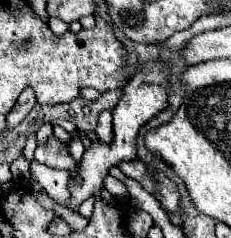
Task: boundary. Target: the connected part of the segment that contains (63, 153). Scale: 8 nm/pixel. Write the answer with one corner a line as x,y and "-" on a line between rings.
54,133
48,137
48,141
44,145
36,147
34,157
36,157
38,163
44,163
44,165
54,167
54,169
66,169
70,173
76,171
76,167
78,167
78,161
72,159
68,145
58,141

